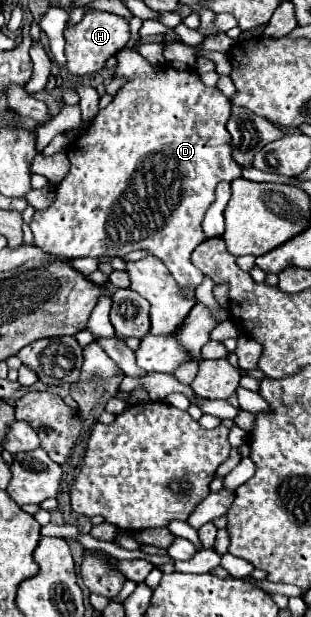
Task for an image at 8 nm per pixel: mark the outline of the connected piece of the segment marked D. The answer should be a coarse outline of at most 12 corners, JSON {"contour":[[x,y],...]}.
{"contour":[[119,51],[129,81],[35,211],[51,259],[145,249],[181,287],[231,103]]}

